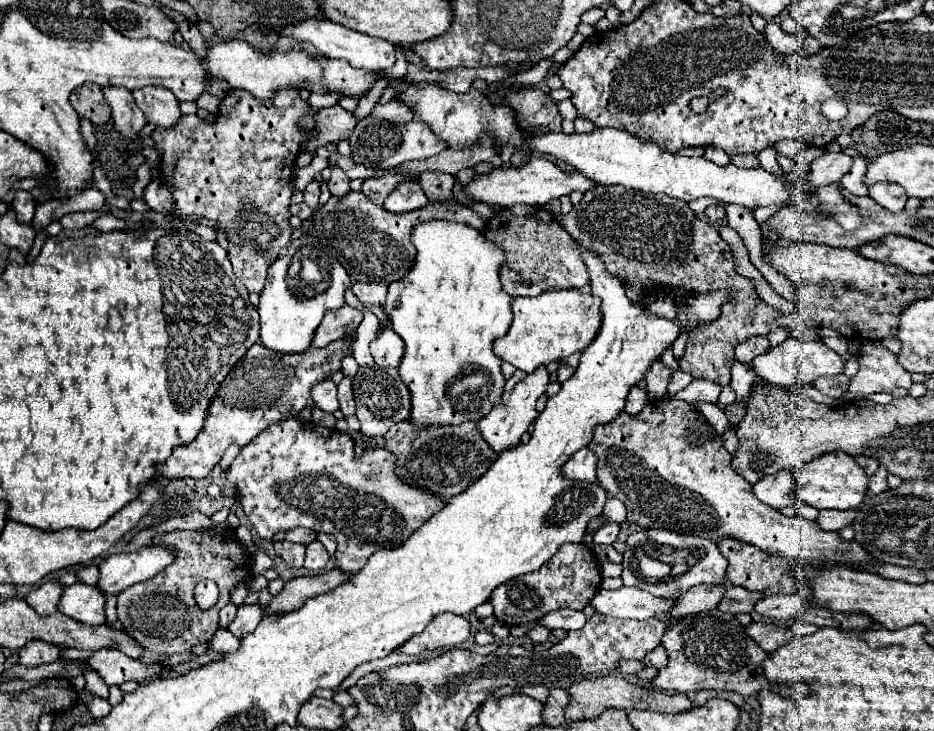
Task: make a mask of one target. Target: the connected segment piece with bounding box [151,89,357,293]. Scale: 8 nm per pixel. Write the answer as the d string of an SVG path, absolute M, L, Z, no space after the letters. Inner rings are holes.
M233 89L223 99L215 123L209 125L197 115L183 115L175 129L158 127L153 131L151 137L155 141L155 149L163 151L163 169L167 169L167 173L173 177L177 175L177 183L171 181L171 185L167 185L175 199L175 211L171 213L175 217L197 215L217 221L221 229L227 231L227 257L233 265L235 275L243 281L249 293L261 293L271 263L285 251L287 243L291 241L293 227L289 225L289 205L293 193L293 169L299 151L313 151L331 141L337 143L341 139L349 139L355 123L357 119L341 105L313 111L307 101L299 99L297 89L279 91L279 103L263 103L253 99L253 95L247 91ZM305 115L313 115L317 123L309 131L299 127L299 119L303 119Z

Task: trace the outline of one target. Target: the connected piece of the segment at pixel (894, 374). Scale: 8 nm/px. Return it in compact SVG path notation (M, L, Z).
M881 341L861 343L859 371L849 383L849 399L863 399L877 391L891 393L897 387L911 387L911 373L899 367L895 353L891 353Z

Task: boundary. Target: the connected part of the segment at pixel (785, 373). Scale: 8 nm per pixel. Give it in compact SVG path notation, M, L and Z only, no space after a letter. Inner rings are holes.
M795 337L785 339L777 347L771 347L767 353L757 355L751 361L751 369L755 371L755 375L759 375L767 383L775 383L775 385L807 385L823 375L839 375L843 371L843 367L845 367L845 361L833 349L829 349L825 343L801 341Z

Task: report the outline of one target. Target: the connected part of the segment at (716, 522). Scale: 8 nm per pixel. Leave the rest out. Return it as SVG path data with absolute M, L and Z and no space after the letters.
M663 397L663 399L653 399L649 401L643 411L639 415L629 415L627 411L621 411L619 417L615 417L611 423L605 423L605 425L599 425L595 427L593 431L593 439L589 443L589 449L595 451L597 455L597 479L599 483L609 491L611 497L617 497L625 503L627 507L627 521L633 523L633 525L639 525L639 527L661 527L661 529L673 529L673 531L679 531L679 533L693 533L693 535L699 535L699 537L707 537L711 539L713 543L717 543L719 539L723 537L735 537L735 539L741 539L741 541L747 541L751 545L757 545L759 549L763 551L769 551L769 553L779 553L783 557L793 557L793 559L821 559L825 557L825 561L831 561L831 563L863 563L863 561L871 561L871 557L859 547L859 543L855 541L843 541L839 537L839 533L829 533L829 531L823 531L819 529L819 525L815 521L807 521L799 515L795 517L785 517L781 515L779 511L763 505L755 495L753 495L753 487L751 483L747 483L741 475L737 475L733 469L731 469L731 453L723 447L723 441L721 437L717 435L717 431L713 429L713 425L708 422L704 422L701 413L697 412L697 409L691 405L691 403L685 403L685 401L679 401L679 399L669 399L669 397Z

